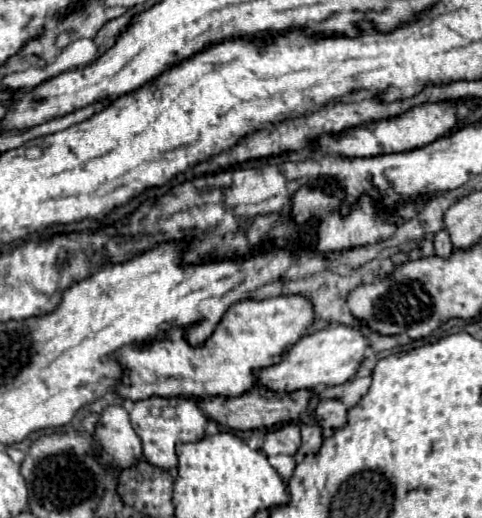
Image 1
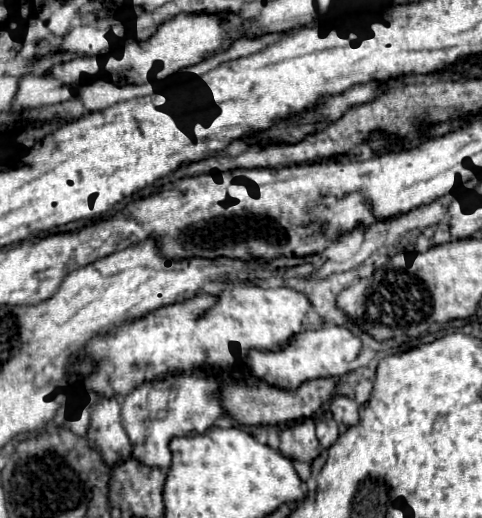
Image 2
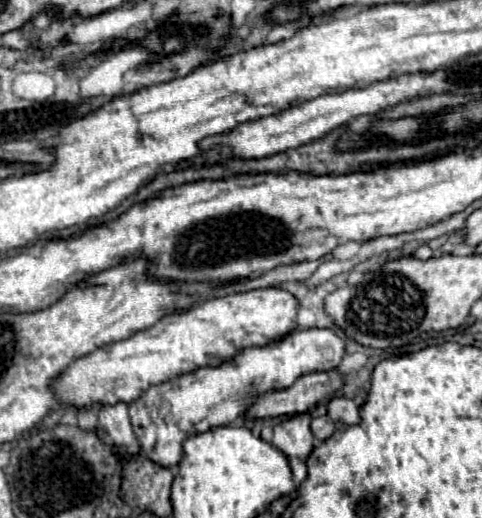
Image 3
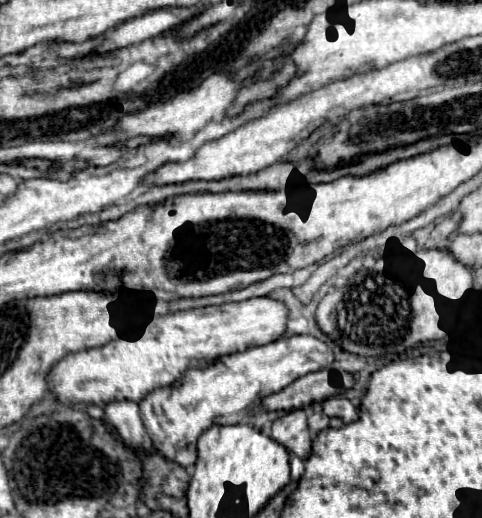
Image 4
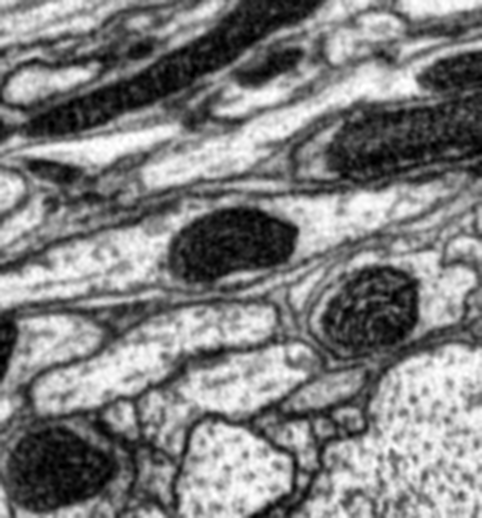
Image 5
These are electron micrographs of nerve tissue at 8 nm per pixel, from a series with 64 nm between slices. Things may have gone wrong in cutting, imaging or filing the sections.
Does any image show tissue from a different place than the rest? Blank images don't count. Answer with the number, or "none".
none

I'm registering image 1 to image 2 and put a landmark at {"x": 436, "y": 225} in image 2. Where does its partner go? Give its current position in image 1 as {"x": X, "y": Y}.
{"x": 437, "y": 227}

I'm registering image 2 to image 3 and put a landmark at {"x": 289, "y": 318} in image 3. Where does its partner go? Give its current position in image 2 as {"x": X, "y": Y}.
{"x": 289, "y": 319}

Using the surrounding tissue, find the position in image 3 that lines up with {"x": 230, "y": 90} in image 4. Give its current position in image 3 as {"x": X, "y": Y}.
{"x": 223, "y": 89}

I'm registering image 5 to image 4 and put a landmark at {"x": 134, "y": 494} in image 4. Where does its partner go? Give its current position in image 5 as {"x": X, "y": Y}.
{"x": 120, "y": 490}

